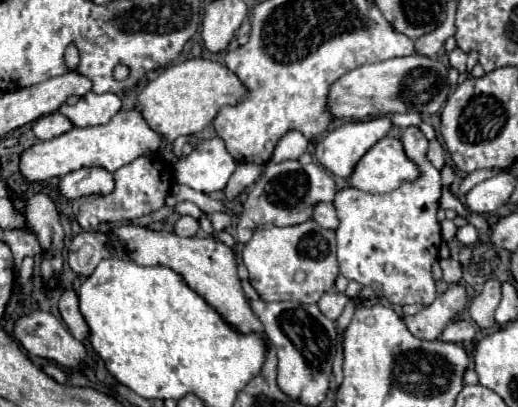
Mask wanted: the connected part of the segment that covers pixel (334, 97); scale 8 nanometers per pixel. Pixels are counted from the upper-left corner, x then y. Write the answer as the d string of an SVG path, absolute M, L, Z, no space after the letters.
M409 55L387 59L371 65L361 65L347 75L343 75L329 91L329 111L337 119L357 119L381 117L391 113L437 113L447 101L451 91L447 79L447 67L425 55Z

